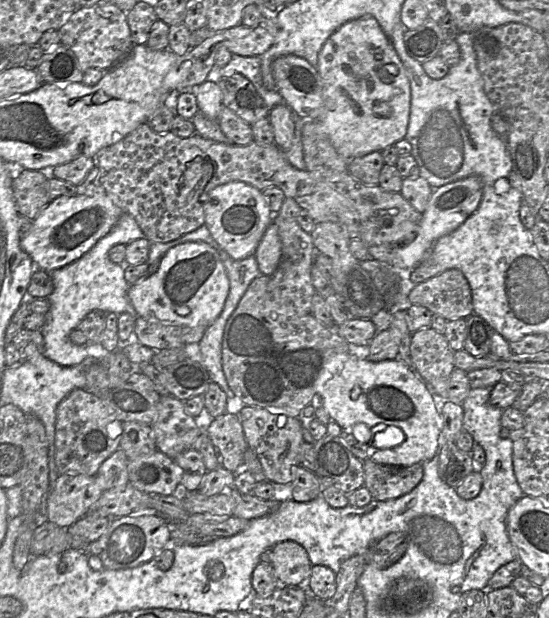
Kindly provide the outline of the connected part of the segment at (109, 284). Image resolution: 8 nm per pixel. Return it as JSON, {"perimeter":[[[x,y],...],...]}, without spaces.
{"perimeter":[[[122,214],[113,229],[85,255],[50,273],[54,290],[48,296],[50,307],[44,314],[45,324],[41,328],[44,336],[43,356],[66,367],[76,366],[88,357],[89,345],[75,345],[70,341],[69,335],[93,310],[116,314],[128,313],[135,318],[138,316],[128,297],[130,285],[125,279],[125,269],[110,260],[109,251],[115,245],[127,245],[142,238],[145,238],[145,235],[135,219],[128,214]]]}

